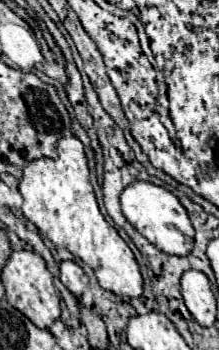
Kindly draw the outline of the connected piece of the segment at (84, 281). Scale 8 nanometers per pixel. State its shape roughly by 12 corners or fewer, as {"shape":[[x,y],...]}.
{"shape":[[71,260],[61,262],[61,282],[79,298],[89,278]]}

